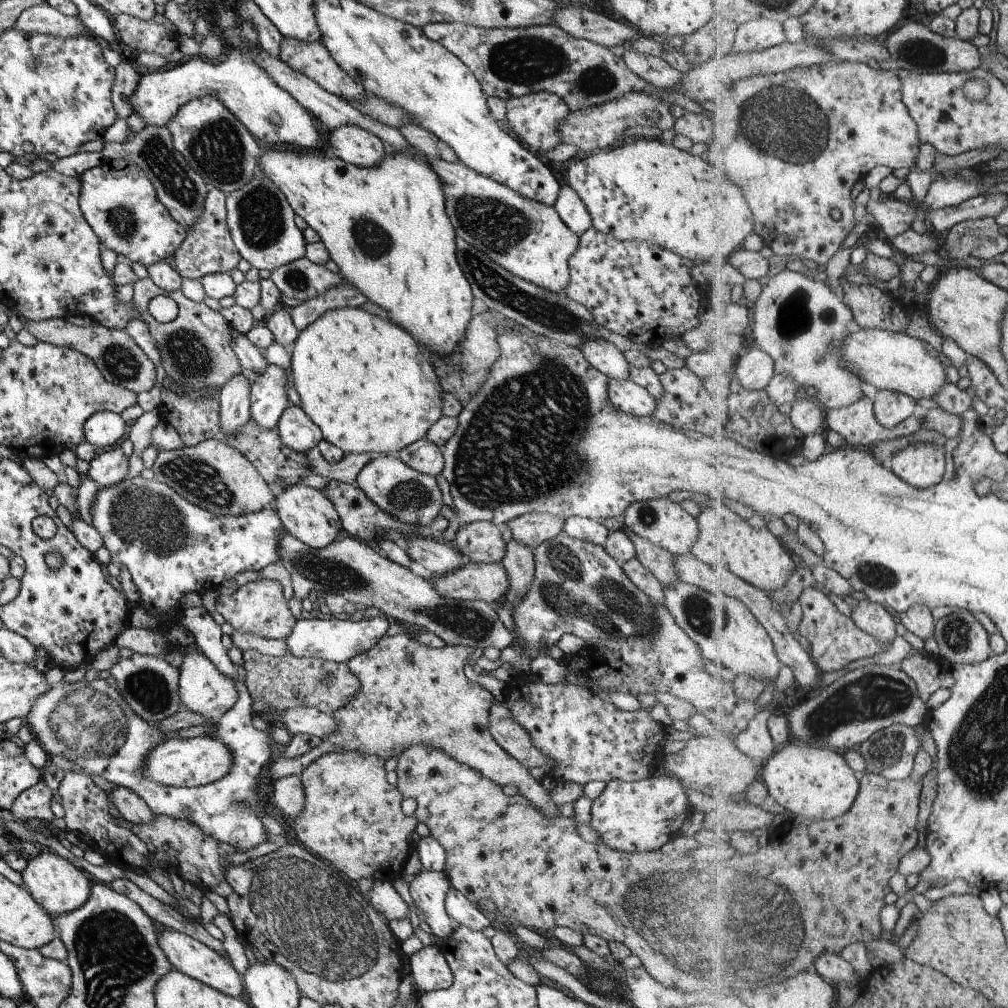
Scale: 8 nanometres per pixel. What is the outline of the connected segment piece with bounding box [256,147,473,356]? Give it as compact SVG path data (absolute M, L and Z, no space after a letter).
M275 148L262 149L261 154L257 156L256 167L261 170L261 174L265 176L266 180L273 182L285 196L285 200L293 213L301 217L307 227L311 228L320 239L320 242L325 246L327 250L327 256L329 260L335 263L338 267L338 274L342 279L347 280L353 288L357 288L359 294L363 294L365 299L378 307L386 311L389 321L393 320L393 324L397 326L403 326L417 342L421 344L427 344L429 350L433 350L431 354L437 354L437 356L447 356L455 350L455 346L461 342L463 334L465 334L465 328L469 326L469 320L471 320L471 308L473 294L469 284L465 281L463 274L456 262L455 252L456 246L454 244L454 231L451 228L447 216L445 216L445 206L443 200L443 190L441 190L441 180L439 176L425 164L425 160L419 156L419 153L413 149L409 152L393 152L393 154L387 154L381 158L379 164L371 166L371 168L357 168L353 164L345 164L339 160L339 158L333 156L333 158L327 158L319 150L313 150L313 152L303 152L303 150L275 150Z

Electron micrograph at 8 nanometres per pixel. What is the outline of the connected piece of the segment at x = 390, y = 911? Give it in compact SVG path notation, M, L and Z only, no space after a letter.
M373 881L371 890L366 894L367 901L373 910L385 920L385 922L393 922L393 920L409 920L409 909L407 904L403 902L401 896L395 892L392 884L386 881Z

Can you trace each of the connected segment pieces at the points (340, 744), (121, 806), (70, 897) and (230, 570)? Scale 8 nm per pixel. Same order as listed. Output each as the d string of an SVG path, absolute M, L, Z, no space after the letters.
M407 634L382 636L373 648L347 660L347 668L359 680L359 692L349 700L349 704L331 715L335 720L335 732L293 758L279 756L270 764L269 776L279 779L300 775L315 758L327 752L355 750L387 761L413 744L429 744L500 787L514 785L517 794L540 810L545 818L559 816L549 792L535 782L527 769L501 750L489 735L487 714L493 698L485 687L467 680L463 672L469 660L477 660L483 654L479 648L463 646L428 648Z
M123 786L111 791L111 802L119 815L129 824L147 824L153 820L153 814L145 802Z
M36 849L35 855L26 862L26 868L20 874L23 880L22 887L33 901L37 902L37 906L41 906L51 920L63 912L71 912L83 906L85 900L89 898L90 890L87 873L75 868L73 864L65 861L65 858L61 858L50 850Z
M139 475L99 489L91 502L89 514L91 527L101 536L102 546L109 552L110 562L118 567L125 566L131 575L131 582L139 594L137 605L157 621L157 626L149 630L164 635L168 627L179 621L178 613L182 610L179 599L183 595L216 590L223 580L234 578L237 573L255 572L268 564L275 564L279 560L277 556L279 534L285 532L274 509L238 516L217 516L189 504L187 500L183 500L170 490L169 486L153 479L144 480Z

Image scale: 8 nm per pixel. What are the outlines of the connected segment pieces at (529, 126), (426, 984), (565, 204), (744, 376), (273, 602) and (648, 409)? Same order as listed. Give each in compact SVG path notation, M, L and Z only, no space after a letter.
M535 92L535 94L525 94L519 98L509 98L505 101L506 126L509 126L517 136L517 140L525 148L543 158L548 150L561 144L561 138L557 134L557 123L567 118L568 108L555 94L549 92Z
M434 945L423 946L408 956L414 993L428 993L447 989L452 984L452 973Z
M563 184L559 188L552 208L565 226L577 237L592 227L591 218L583 202L577 198L577 194L569 188L568 184Z
M749 345L749 351L733 361L733 374L743 388L754 392L765 391L776 376L776 362L767 351Z
M257 580L237 588L229 596L219 595L215 601L215 612L229 624L234 631L251 634L263 639L285 639L291 634L295 618L288 609L284 591L276 580Z
M609 379L607 396L615 410L630 416L652 416L655 410L655 399L647 390L637 386L632 381Z

